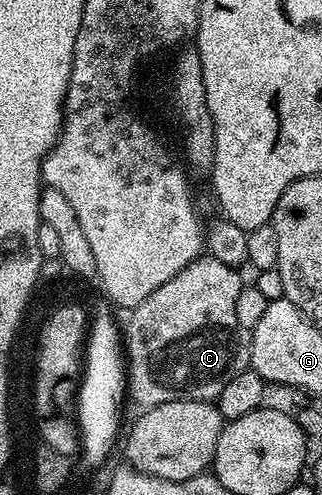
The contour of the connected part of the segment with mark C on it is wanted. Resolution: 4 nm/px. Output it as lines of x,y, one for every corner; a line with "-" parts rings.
209,253
203,254
184,269
180,269
180,273
176,273
176,277
172,277
172,281
164,281
164,285
156,288
141,305
129,312
130,320
127,321
126,327
124,323
124,359
128,364
128,395
130,399
132,397
139,403
139,408
164,405
168,401
177,399
217,400
220,389
224,389
224,385
228,385
228,381
232,381
232,377
236,377
236,373
250,367
250,341
247,332
240,325
240,321
236,321
236,297
240,297
244,286
244,280
238,274
240,274
239,268
231,267
225,258
215,257

